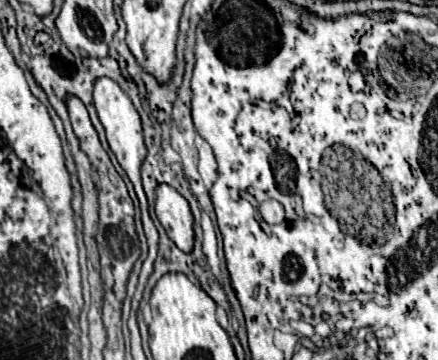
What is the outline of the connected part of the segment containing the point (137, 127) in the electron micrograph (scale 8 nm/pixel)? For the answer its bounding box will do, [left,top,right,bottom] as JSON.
[94,78,158,280]

